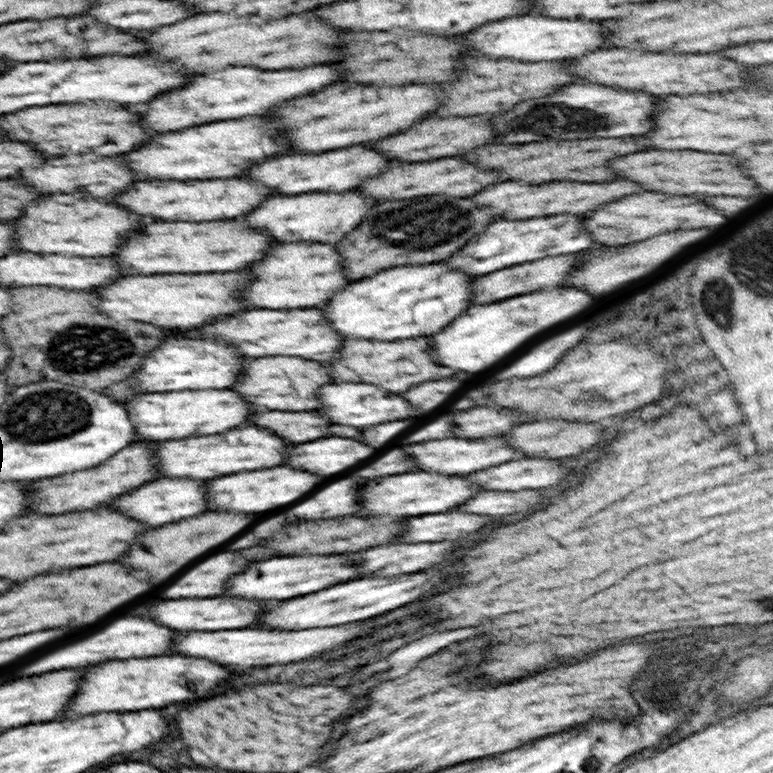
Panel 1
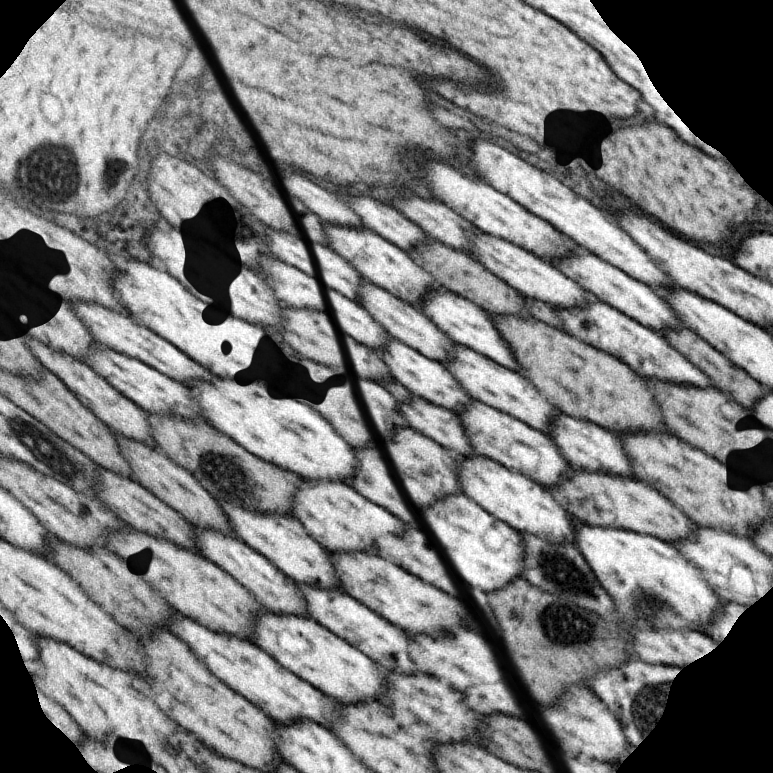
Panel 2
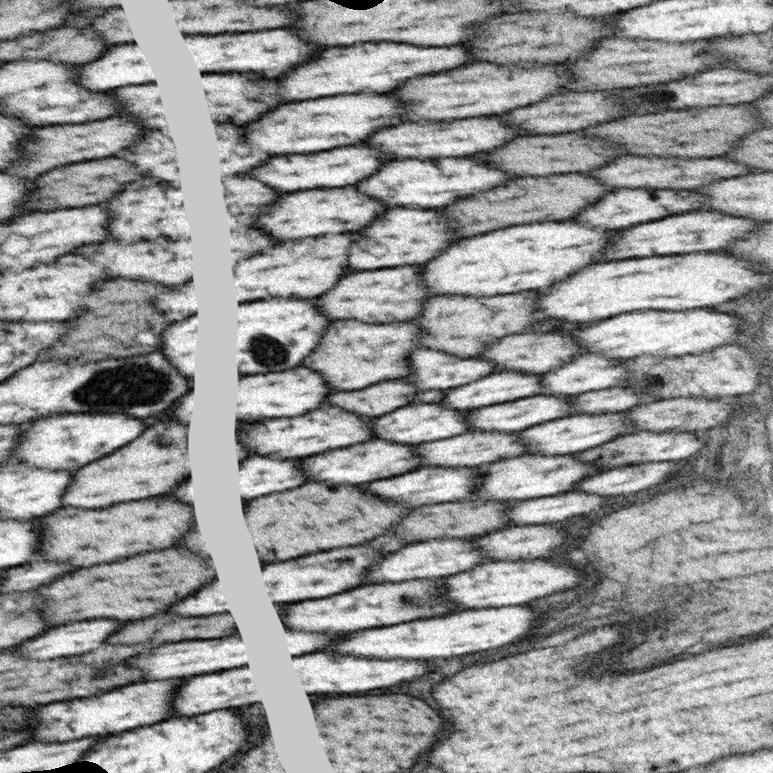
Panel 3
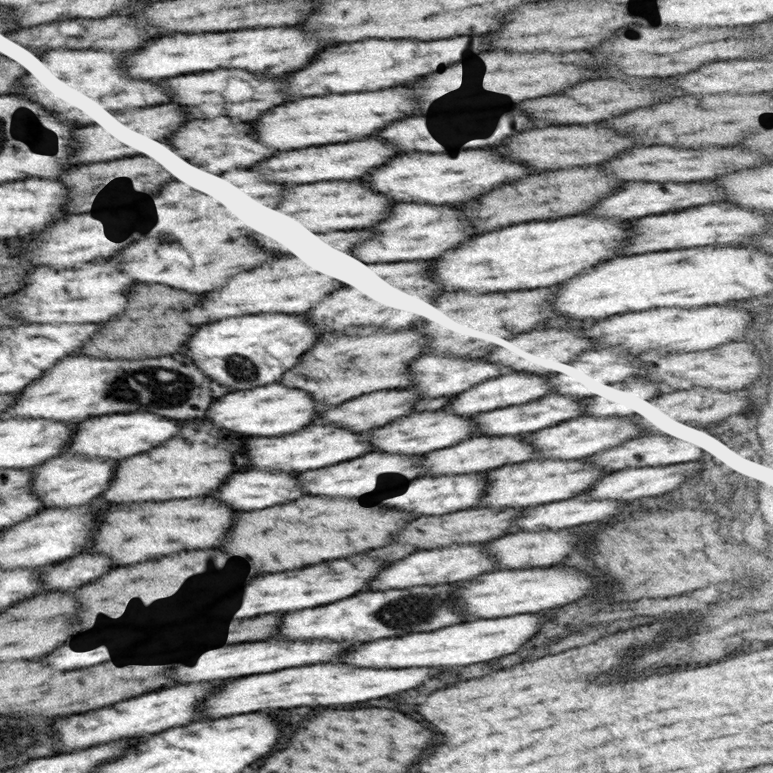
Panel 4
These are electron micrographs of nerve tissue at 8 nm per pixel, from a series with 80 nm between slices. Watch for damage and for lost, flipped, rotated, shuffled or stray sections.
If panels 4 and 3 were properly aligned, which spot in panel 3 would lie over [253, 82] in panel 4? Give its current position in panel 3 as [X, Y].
[273, 80]

